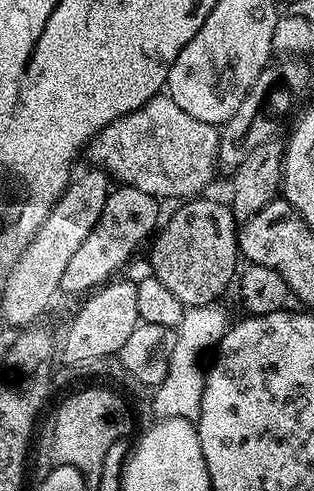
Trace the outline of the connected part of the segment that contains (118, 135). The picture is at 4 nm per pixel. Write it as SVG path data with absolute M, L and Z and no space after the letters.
M156 94L145 106L133 110L128 116L109 122L91 140L85 149L85 156L96 168L103 169L108 176L114 178L120 185L145 190L145 194L162 198L164 201L182 201L184 198L195 198L199 192L217 173L219 163L219 133L214 124L197 122L190 114L185 114L177 102L173 102L166 94Z

